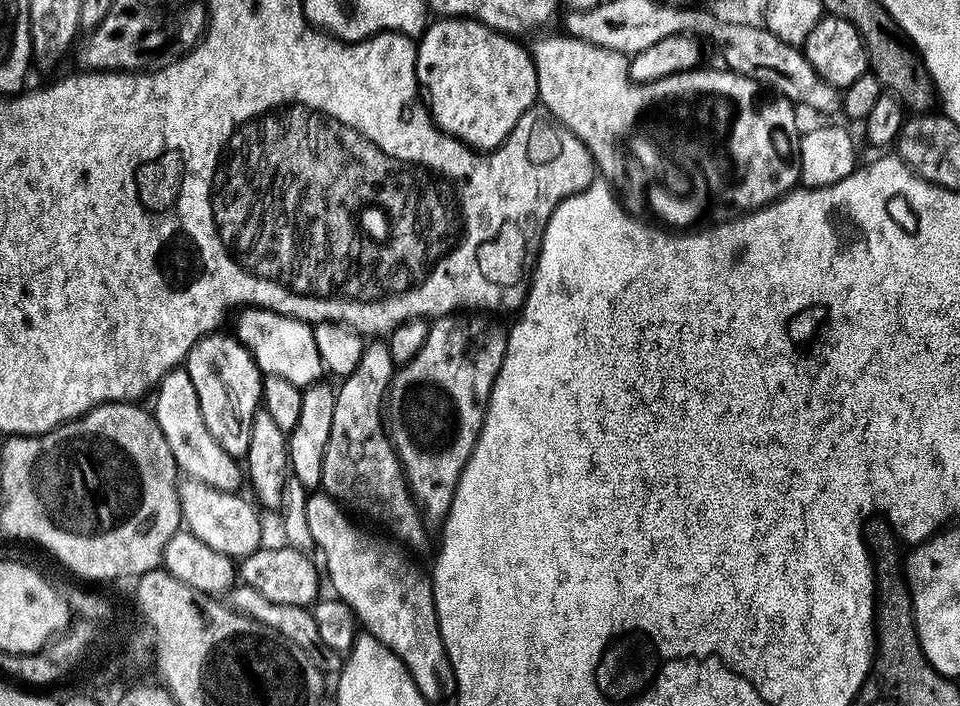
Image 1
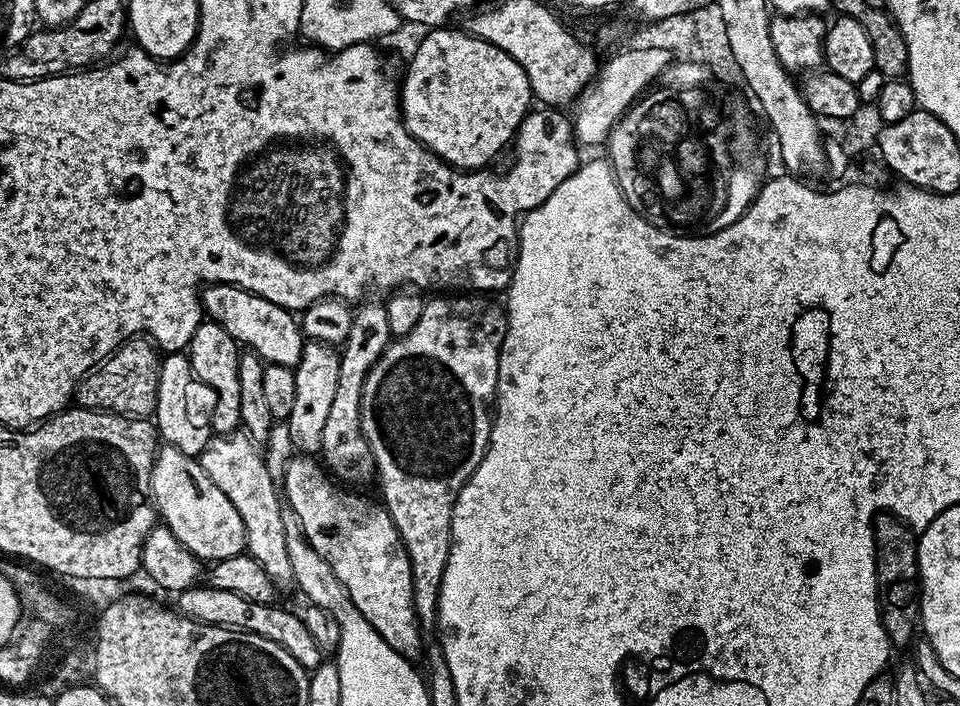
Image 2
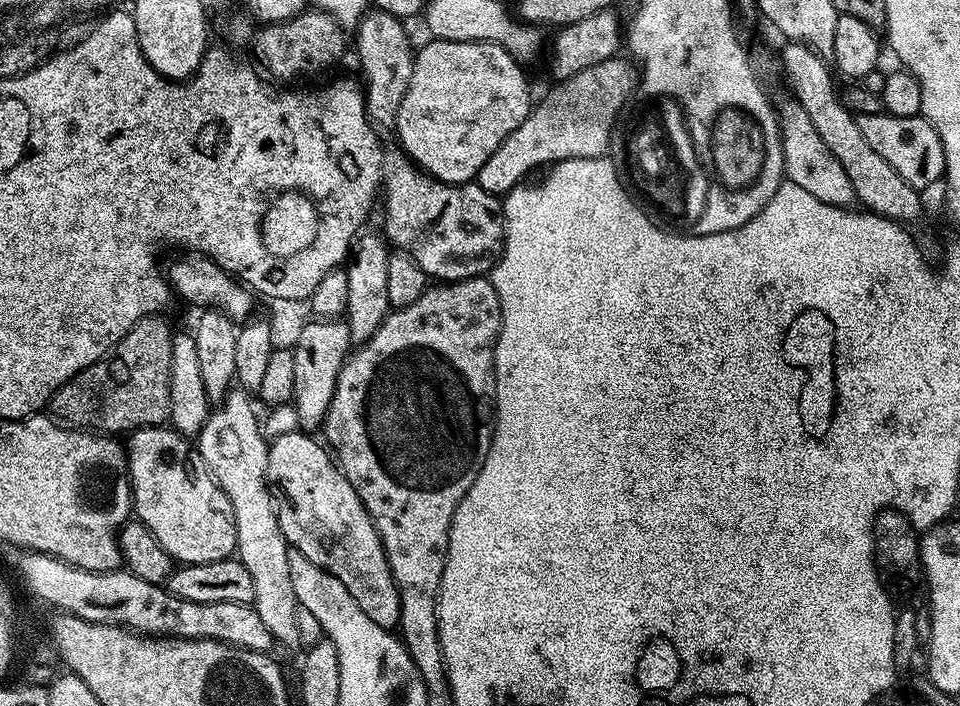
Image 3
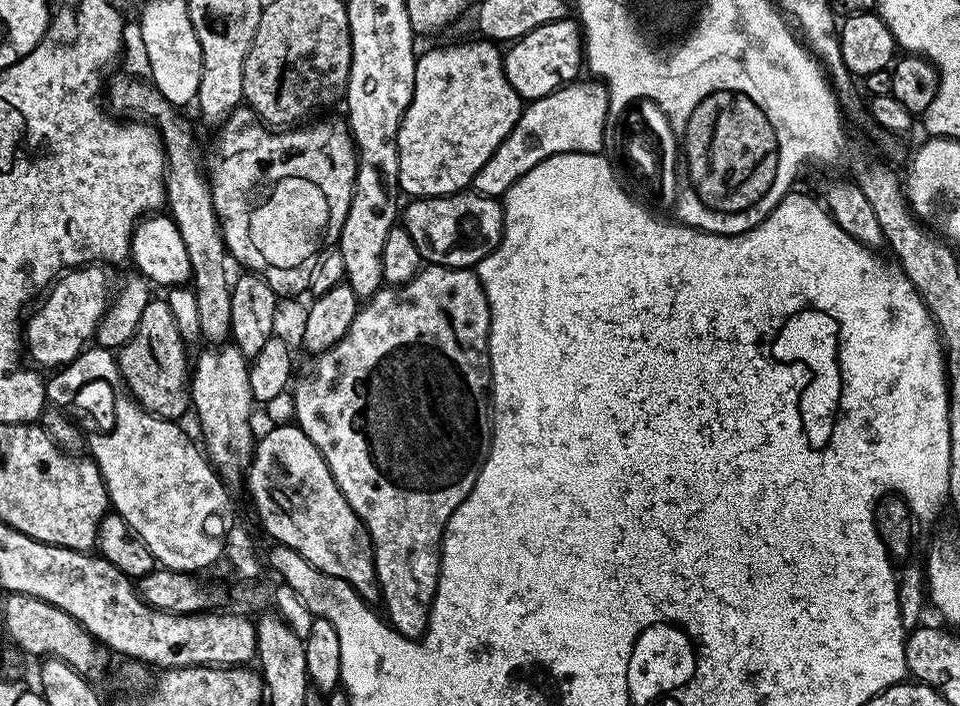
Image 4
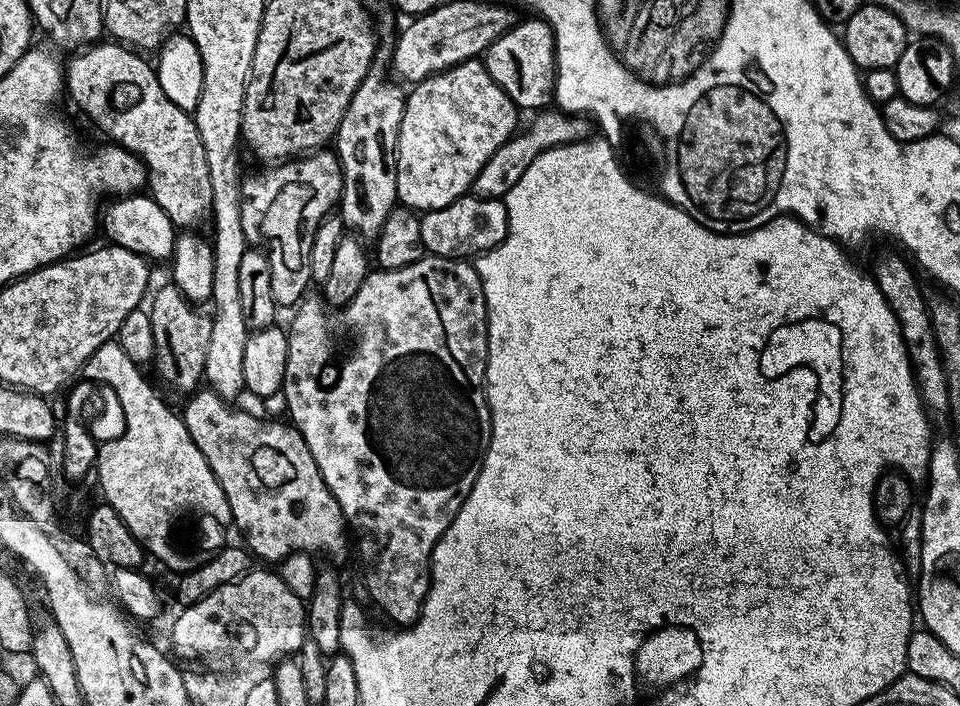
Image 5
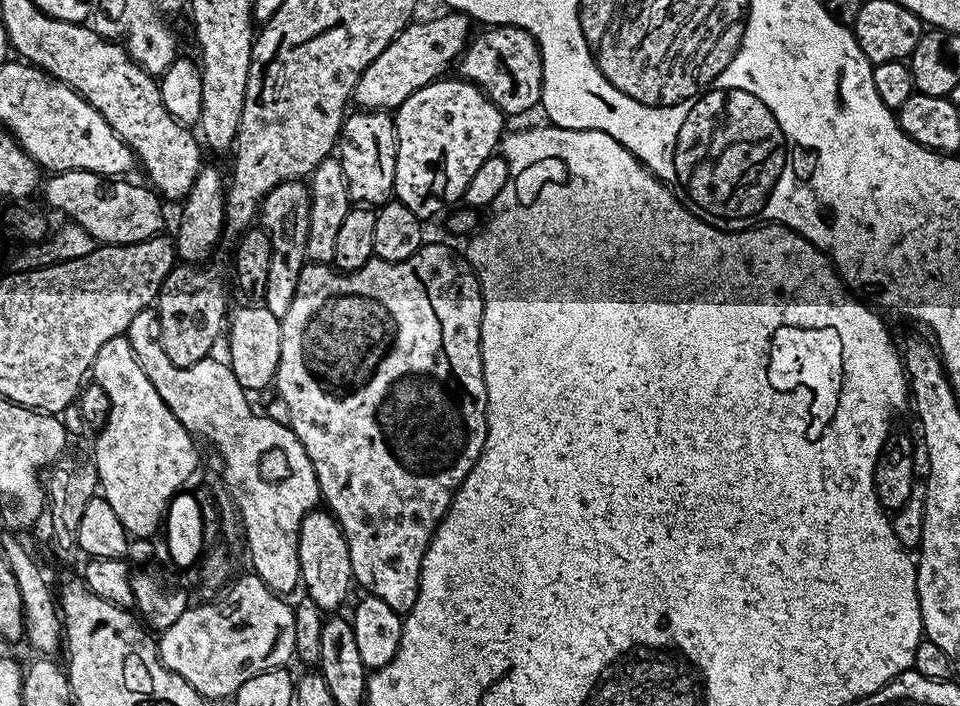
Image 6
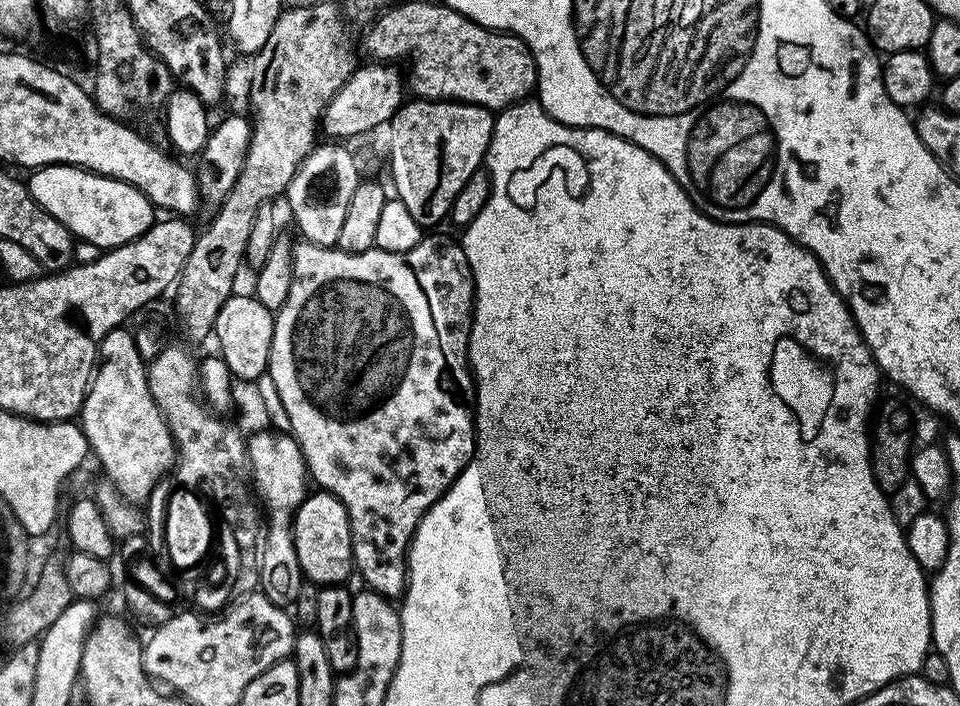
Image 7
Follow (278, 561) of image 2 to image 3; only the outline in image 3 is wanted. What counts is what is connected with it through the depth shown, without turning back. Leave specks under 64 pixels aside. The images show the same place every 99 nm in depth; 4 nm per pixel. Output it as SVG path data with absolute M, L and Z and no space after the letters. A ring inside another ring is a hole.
M232 390L223 400L219 401L209 411L208 420L202 426L198 437L198 451L204 460L216 484L230 498L230 506L234 510L236 523L236 551L235 555L250 570L250 578L254 582L254 598L251 605L255 608L258 618L262 618L266 630L270 630L273 641L280 644L300 644L298 630L298 605L294 594L294 582L290 582L290 558L288 540L282 534L282 526L278 522L276 513L277 501L274 499L273 489L268 482L268 446L261 421L256 420L256 412L252 409L253 397L247 391Z

